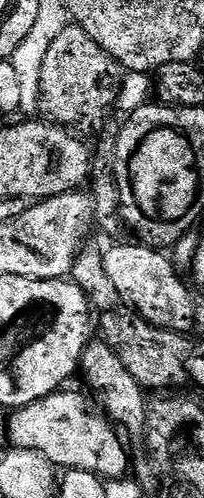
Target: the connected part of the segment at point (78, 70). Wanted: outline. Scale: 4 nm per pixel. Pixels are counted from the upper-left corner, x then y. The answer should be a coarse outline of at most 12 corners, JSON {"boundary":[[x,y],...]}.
{"boundary":[[71,25],[40,65],[37,114],[78,129],[113,108],[118,63]]}

